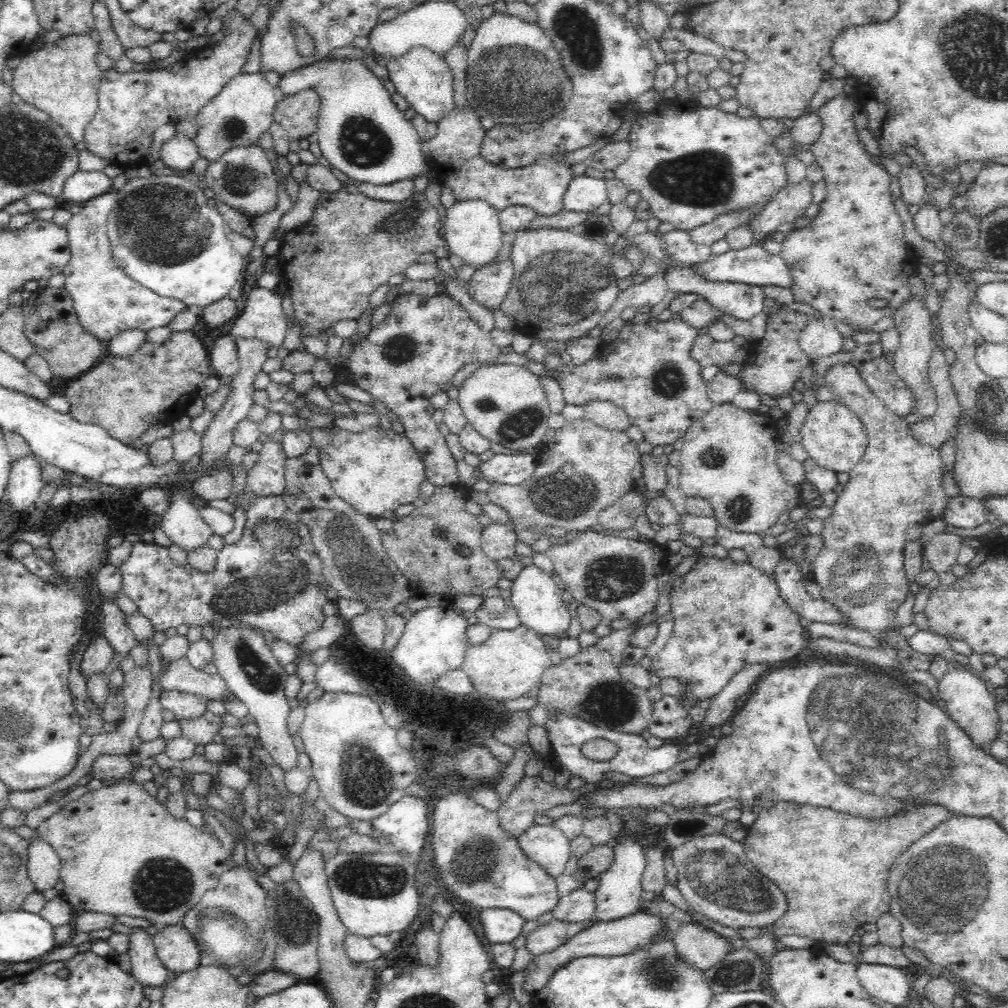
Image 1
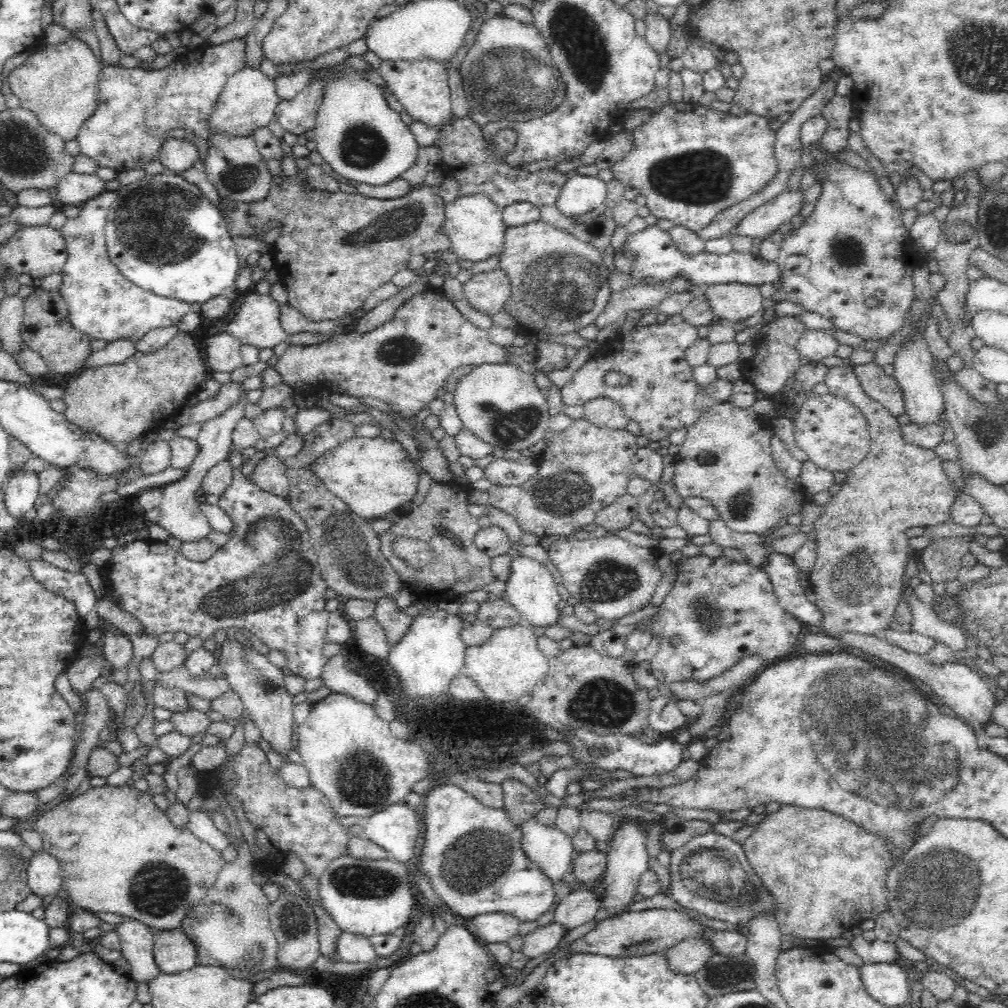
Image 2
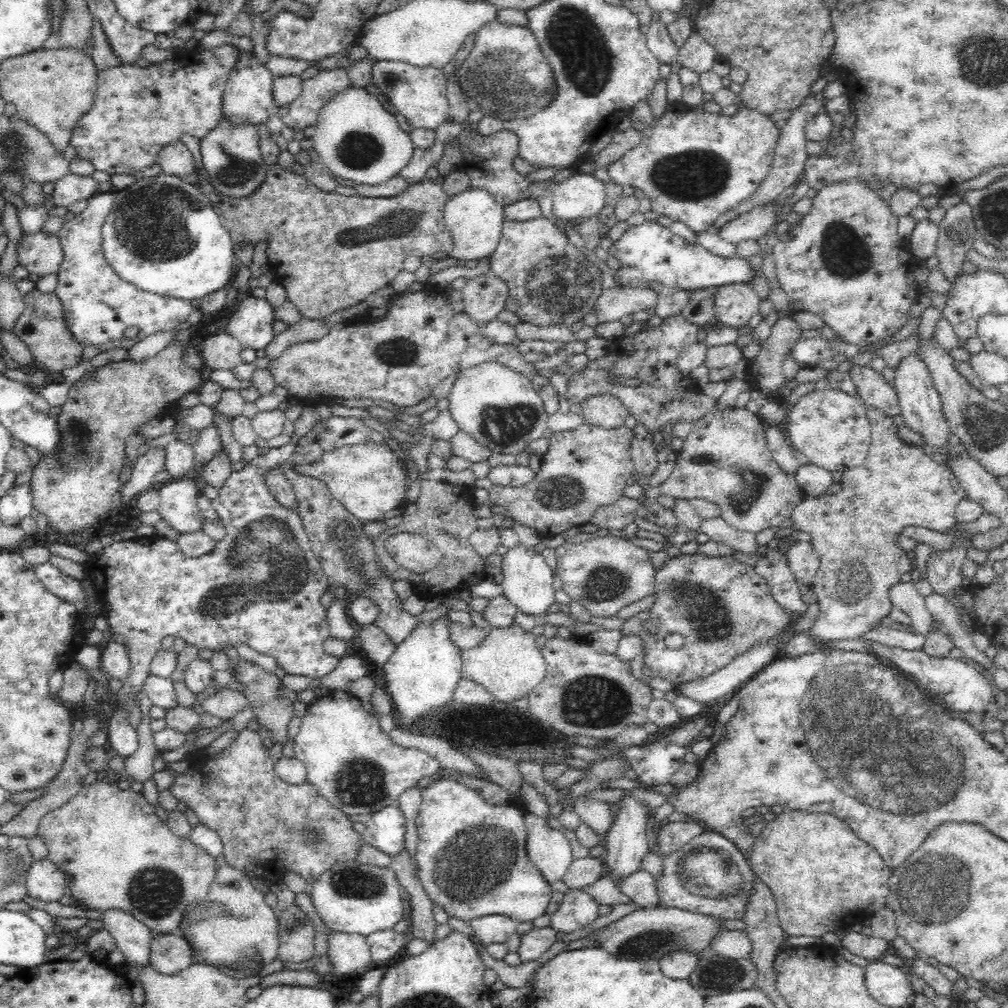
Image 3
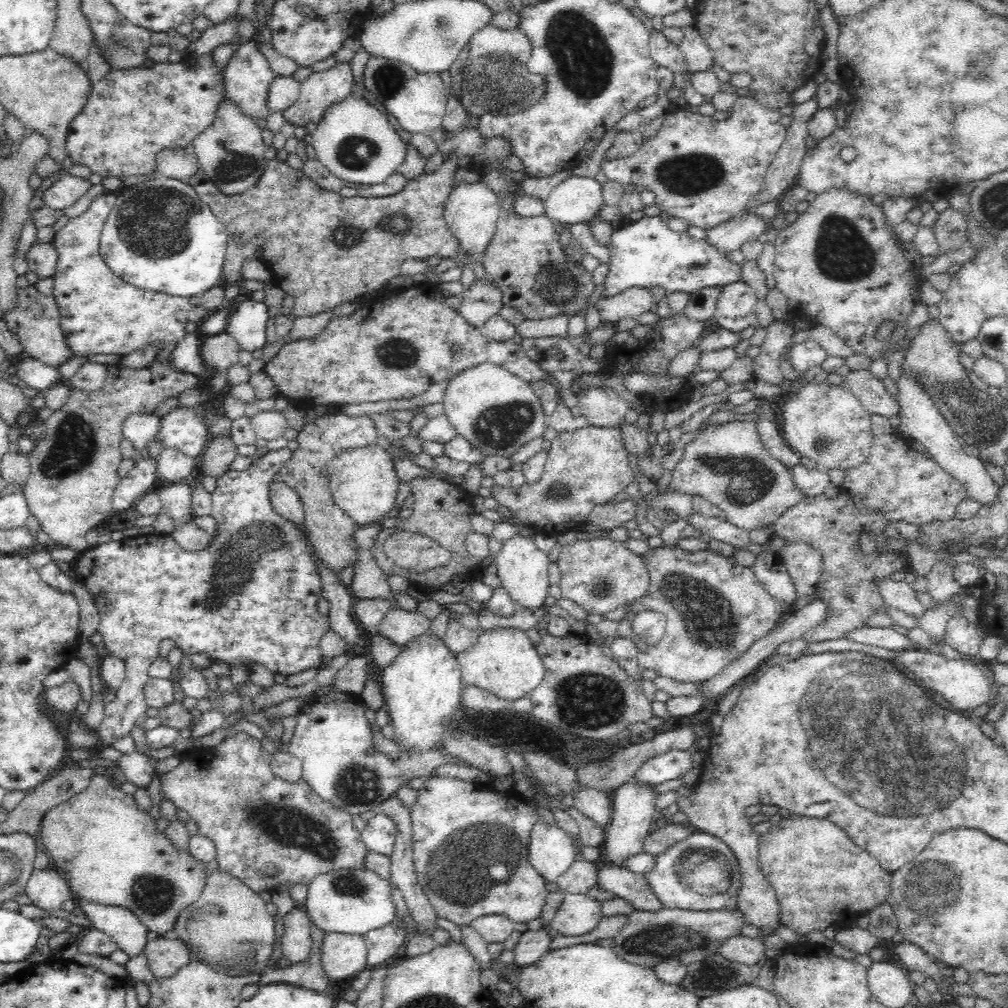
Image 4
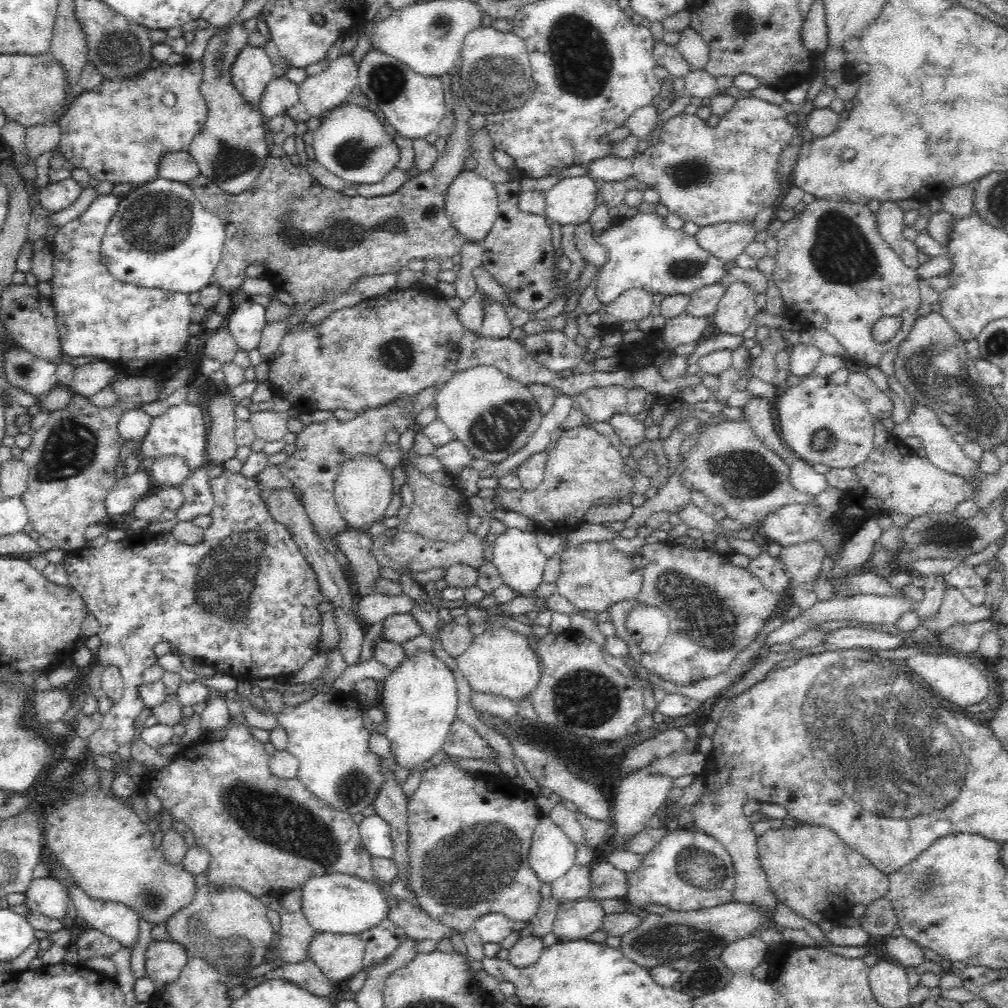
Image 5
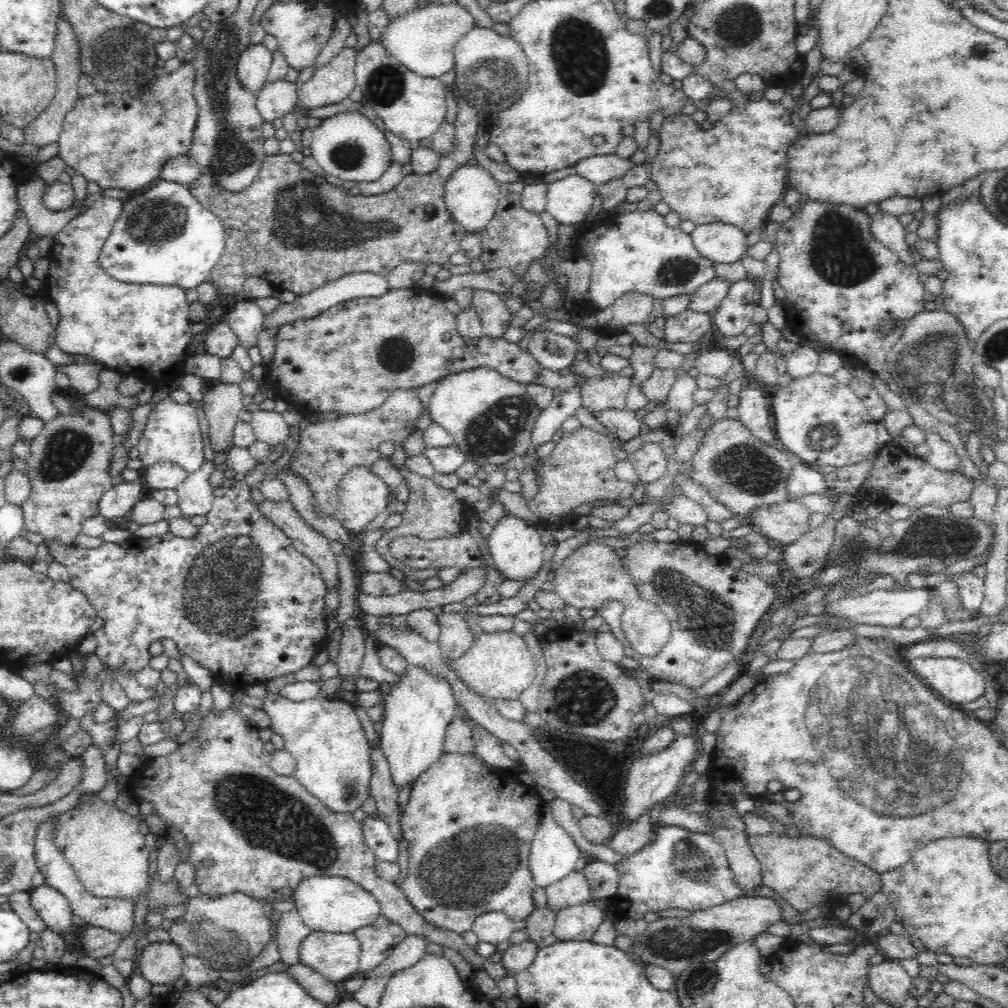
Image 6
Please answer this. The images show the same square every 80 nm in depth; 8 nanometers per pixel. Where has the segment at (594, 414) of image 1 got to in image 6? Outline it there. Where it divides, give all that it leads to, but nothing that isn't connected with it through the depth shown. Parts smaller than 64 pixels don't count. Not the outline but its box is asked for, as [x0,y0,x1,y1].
[581,374,633,413]

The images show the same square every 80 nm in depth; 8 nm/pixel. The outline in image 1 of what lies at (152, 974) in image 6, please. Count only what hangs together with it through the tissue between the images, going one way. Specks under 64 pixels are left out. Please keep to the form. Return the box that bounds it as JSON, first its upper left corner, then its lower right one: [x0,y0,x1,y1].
[153,923,200,974]

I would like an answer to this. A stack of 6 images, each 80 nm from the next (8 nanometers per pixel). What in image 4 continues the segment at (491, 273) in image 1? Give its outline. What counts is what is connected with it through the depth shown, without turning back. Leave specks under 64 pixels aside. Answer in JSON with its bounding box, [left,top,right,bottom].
[458,280,504,329]

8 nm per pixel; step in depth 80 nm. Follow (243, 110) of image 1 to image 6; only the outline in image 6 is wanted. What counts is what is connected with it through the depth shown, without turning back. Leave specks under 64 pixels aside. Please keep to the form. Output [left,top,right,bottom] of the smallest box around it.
[236,43,272,94]

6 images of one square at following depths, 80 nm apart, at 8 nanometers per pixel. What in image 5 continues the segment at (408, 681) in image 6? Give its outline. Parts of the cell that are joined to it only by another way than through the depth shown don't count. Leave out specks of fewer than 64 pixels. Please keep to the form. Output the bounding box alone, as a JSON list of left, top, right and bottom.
[380,653,457,774]

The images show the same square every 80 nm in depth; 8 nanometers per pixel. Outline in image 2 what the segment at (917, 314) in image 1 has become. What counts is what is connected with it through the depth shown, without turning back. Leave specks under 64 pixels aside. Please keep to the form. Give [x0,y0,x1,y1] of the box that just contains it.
[893,328,944,426]

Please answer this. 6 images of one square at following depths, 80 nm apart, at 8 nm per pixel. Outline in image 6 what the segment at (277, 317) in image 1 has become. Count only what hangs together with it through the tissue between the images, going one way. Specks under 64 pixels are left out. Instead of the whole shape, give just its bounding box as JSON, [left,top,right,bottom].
[225,297,264,349]

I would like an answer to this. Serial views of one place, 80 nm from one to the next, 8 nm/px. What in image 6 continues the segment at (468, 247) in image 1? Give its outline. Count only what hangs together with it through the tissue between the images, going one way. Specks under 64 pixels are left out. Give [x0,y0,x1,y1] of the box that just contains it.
[444,164,500,232]

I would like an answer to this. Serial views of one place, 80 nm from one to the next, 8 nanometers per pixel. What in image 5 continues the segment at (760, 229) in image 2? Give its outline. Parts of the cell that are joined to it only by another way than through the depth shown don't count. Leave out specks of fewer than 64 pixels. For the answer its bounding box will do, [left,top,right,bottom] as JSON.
[694,223,760,263]

